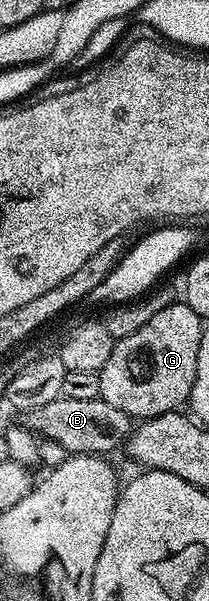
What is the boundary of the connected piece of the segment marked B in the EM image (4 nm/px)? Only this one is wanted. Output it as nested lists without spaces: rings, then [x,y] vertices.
[[[60,395],[54,402],[46,402],[46,406],[38,406],[38,410],[26,413],[26,424],[32,432],[45,440],[53,440],[69,454],[104,456],[112,454],[108,452],[115,448],[125,447],[128,437],[132,435],[134,420],[102,399],[75,399]]]

